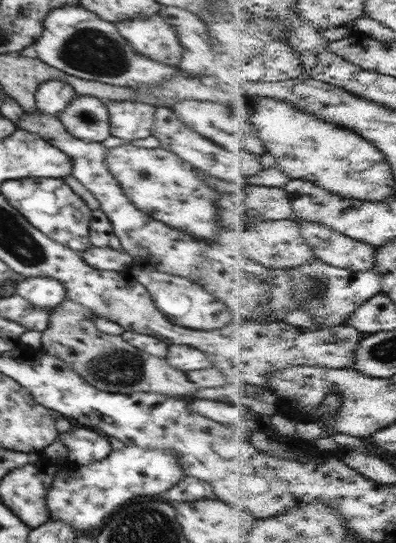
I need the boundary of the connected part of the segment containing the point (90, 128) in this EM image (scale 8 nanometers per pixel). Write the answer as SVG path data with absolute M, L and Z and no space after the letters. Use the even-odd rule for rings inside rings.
M77 95L58 118L77 139L99 143L111 136L109 112L102 98Z

